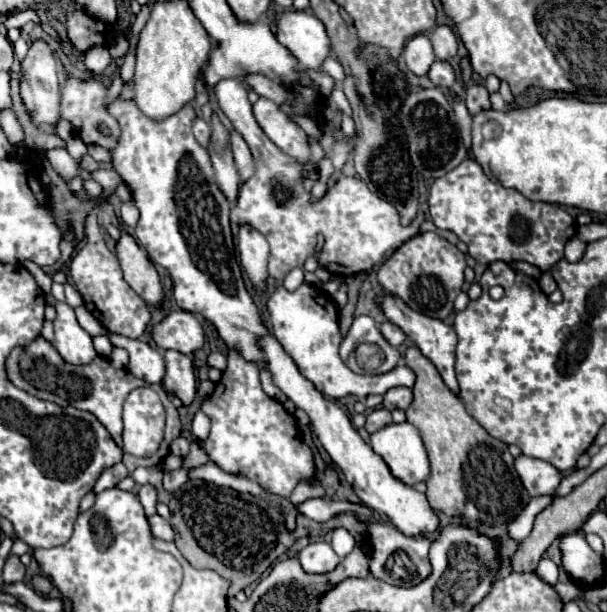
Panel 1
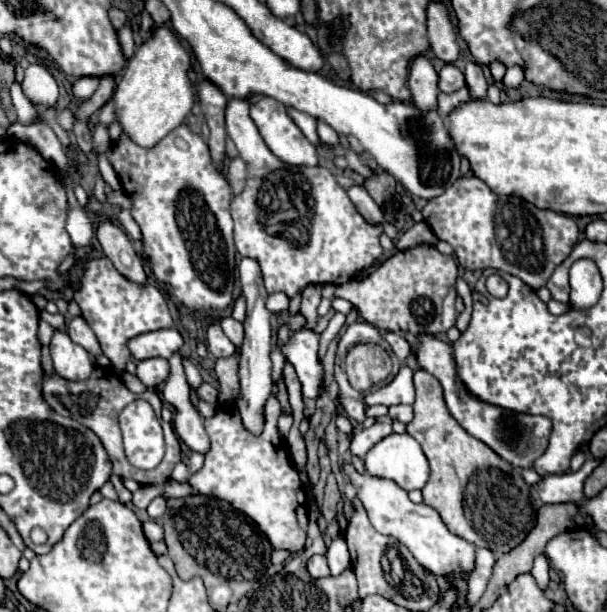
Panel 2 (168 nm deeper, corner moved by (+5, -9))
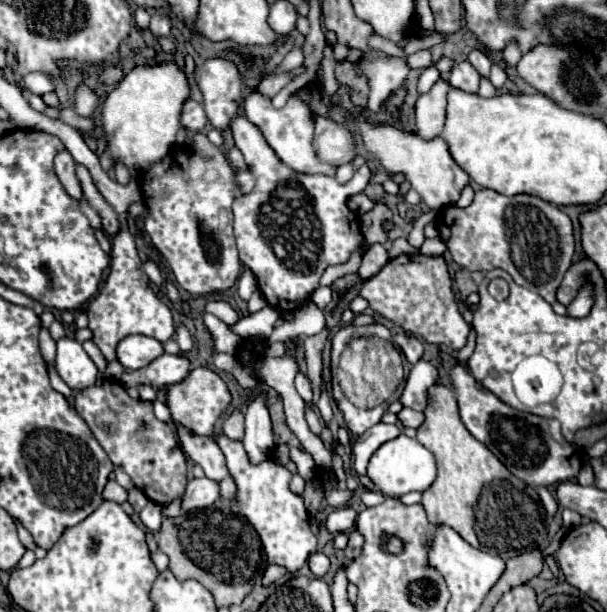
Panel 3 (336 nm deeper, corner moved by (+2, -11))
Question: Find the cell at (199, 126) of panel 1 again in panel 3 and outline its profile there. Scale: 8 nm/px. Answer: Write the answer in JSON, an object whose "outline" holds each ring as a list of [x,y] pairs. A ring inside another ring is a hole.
{"outline":[[[188,98],[182,106],[182,116],[180,116],[180,122],[184,128],[192,130],[192,132],[202,132],[208,124],[208,118],[206,118],[206,112],[202,108],[200,102],[194,102],[192,98]]]}

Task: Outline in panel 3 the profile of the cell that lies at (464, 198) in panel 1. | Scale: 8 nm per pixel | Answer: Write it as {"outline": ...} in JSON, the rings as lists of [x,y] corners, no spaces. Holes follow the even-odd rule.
{"outline":[[[478,190],[468,208],[448,206],[438,216],[438,230],[456,264],[468,270],[506,270],[516,284],[556,302],[556,290],[572,264],[574,228],[570,218],[554,204],[530,196],[502,196],[494,190]]]}

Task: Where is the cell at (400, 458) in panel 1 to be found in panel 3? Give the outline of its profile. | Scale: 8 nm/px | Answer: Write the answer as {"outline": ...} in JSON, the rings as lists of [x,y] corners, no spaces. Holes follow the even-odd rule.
{"outline":[[[400,434],[394,440],[388,440],[382,444],[370,458],[368,464],[368,478],[376,484],[376,488],[386,496],[404,496],[412,490],[424,492],[432,486],[436,480],[436,462],[430,450],[426,450],[416,438],[408,438],[406,434]]]}

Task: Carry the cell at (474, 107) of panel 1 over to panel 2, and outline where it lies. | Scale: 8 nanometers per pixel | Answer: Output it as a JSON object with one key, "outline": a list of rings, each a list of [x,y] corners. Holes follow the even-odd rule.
{"outline":[[[469,62],[465,66],[465,82],[467,82],[467,88],[469,88],[469,94],[473,100],[485,100],[487,96],[487,80],[483,76],[483,68],[475,62]]]}

